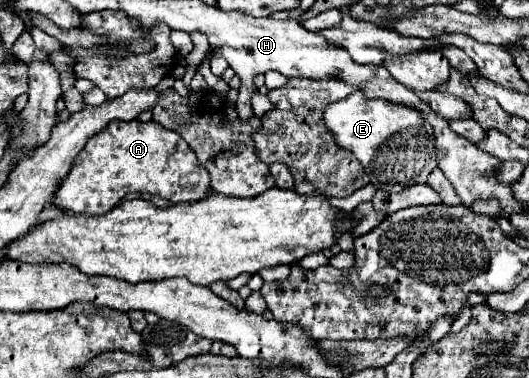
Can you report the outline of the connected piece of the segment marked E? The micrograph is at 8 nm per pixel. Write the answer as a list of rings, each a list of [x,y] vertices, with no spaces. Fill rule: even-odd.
[[[353,92],[351,96],[325,108],[323,120],[327,130],[333,134],[335,144],[353,152],[369,174],[371,184],[379,190],[401,192],[409,186],[425,184],[431,170],[437,168],[433,128],[417,110],[361,96],[361,92]]]

